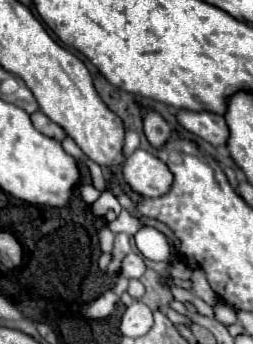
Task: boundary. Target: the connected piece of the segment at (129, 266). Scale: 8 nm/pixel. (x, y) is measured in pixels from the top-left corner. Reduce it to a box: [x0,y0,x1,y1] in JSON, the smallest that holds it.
[120,251,145,279]

